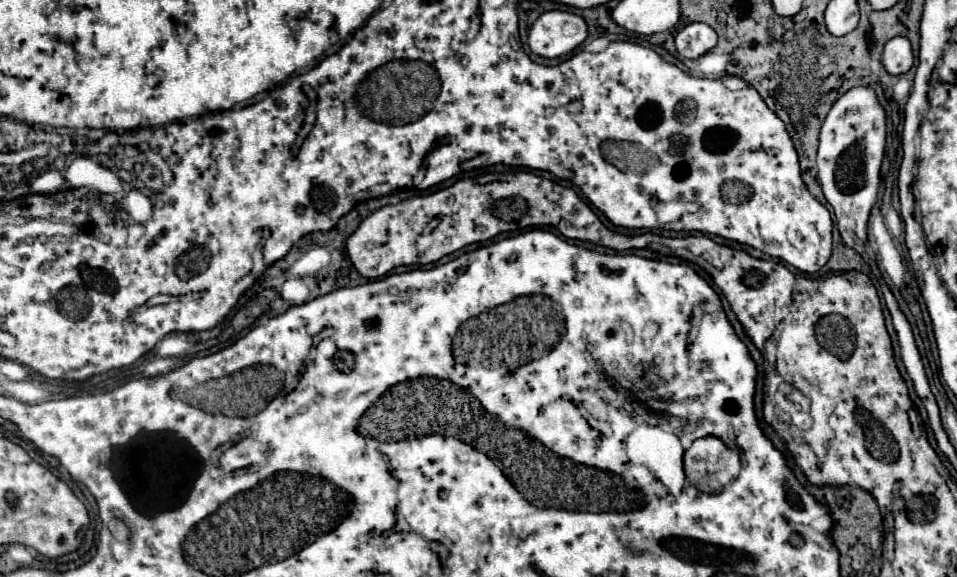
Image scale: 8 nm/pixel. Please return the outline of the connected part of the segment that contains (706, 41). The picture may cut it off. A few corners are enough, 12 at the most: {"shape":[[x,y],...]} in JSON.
{"shape":[[690,23],[674,37],[684,59],[698,59],[716,45],[706,23]]}

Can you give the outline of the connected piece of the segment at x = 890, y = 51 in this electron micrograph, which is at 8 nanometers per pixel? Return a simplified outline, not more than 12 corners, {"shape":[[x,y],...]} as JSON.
{"shape":[[910,41],[886,43],[882,65],[890,75],[904,75],[914,65]]}

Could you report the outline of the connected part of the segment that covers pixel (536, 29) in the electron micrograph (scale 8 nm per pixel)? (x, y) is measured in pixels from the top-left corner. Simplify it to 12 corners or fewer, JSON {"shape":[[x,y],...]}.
{"shape":[[546,11],[530,29],[536,55],[554,59],[586,39],[586,23]]}

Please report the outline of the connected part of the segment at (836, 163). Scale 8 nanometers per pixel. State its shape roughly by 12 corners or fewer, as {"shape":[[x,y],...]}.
{"shape":[[870,87],[828,111],[818,177],[842,241],[866,255],[886,147]]}

